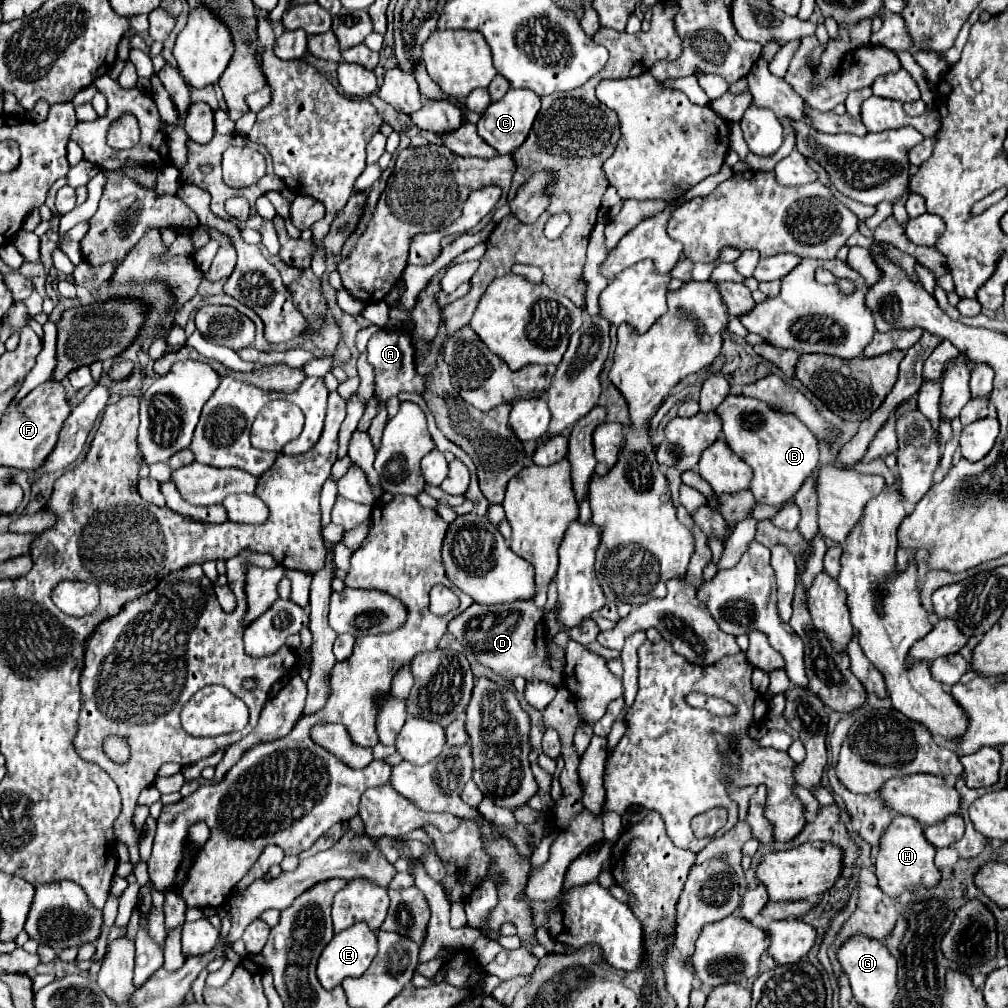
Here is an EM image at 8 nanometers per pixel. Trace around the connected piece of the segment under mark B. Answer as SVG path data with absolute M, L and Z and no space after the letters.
M732 394L716 408L716 414L724 422L724 440L754 472L750 490L756 502L770 506L786 502L800 490L812 470L818 468L820 440L816 440L816 436L812 436L796 416L770 408L760 400Z

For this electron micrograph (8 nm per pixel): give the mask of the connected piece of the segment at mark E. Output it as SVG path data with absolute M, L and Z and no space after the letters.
M360 922L360 924L354 924L346 930L334 934L334 940L330 940L330 944L322 950L320 960L318 960L318 980L320 980L320 984L326 990L330 990L330 988L338 986L348 976L358 978L360 974L364 974L368 970L376 952L378 952L378 938L376 938L376 932L372 932L368 928L368 924Z

